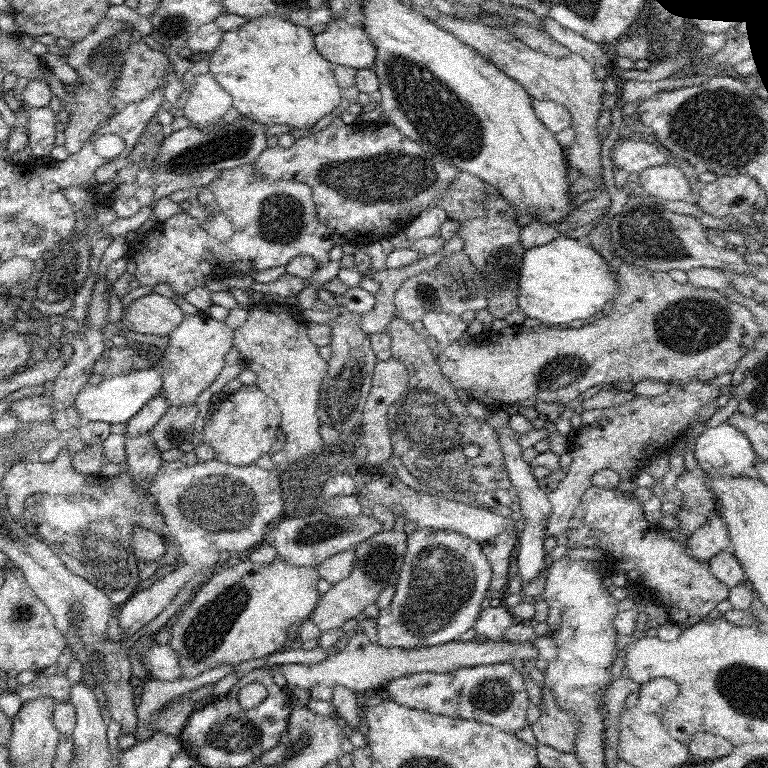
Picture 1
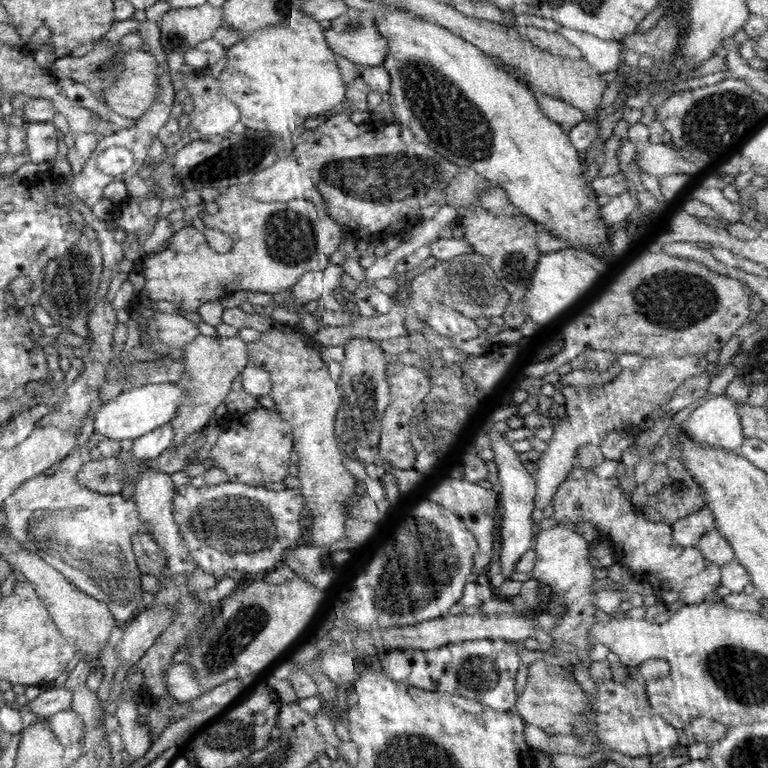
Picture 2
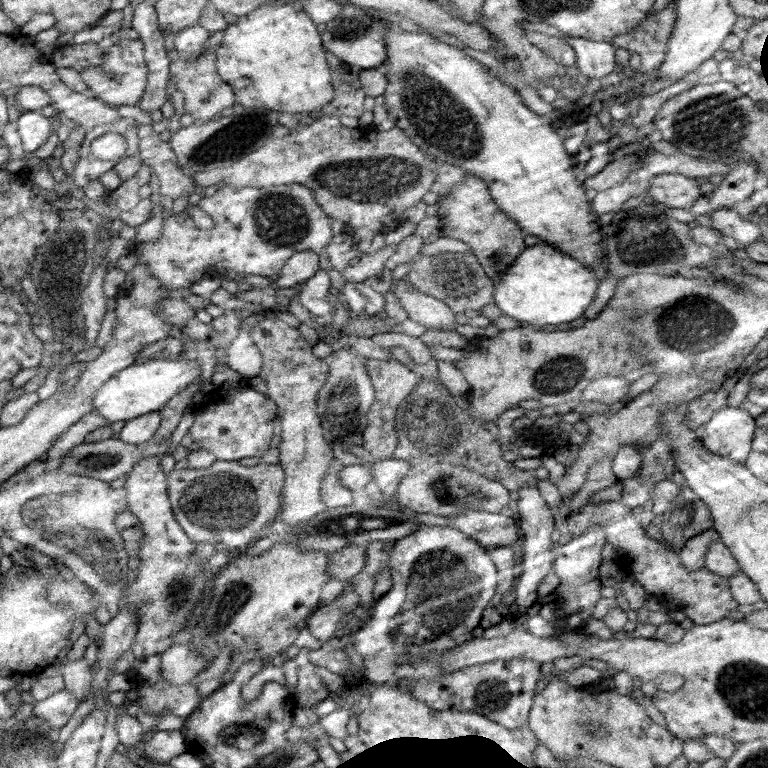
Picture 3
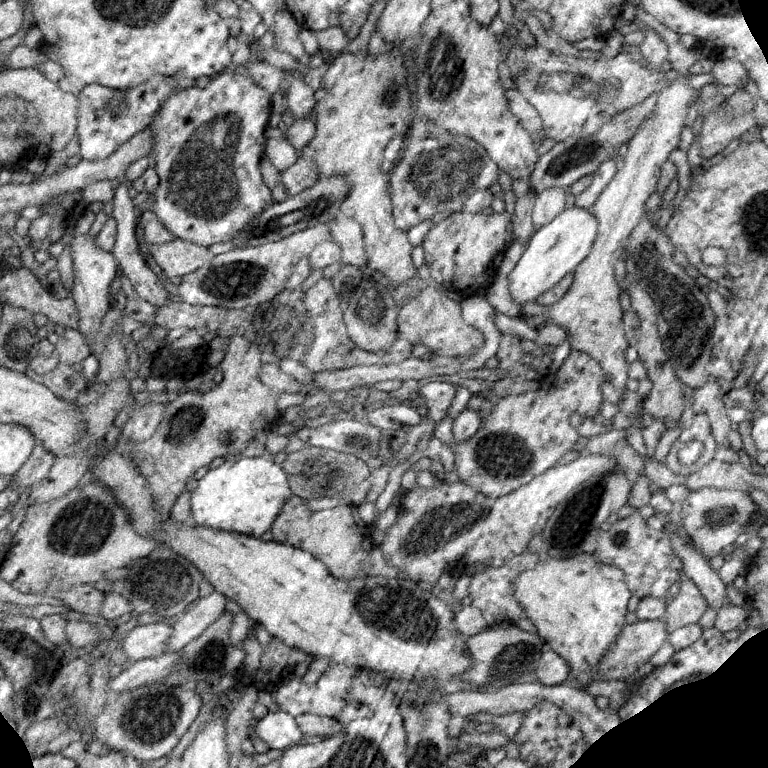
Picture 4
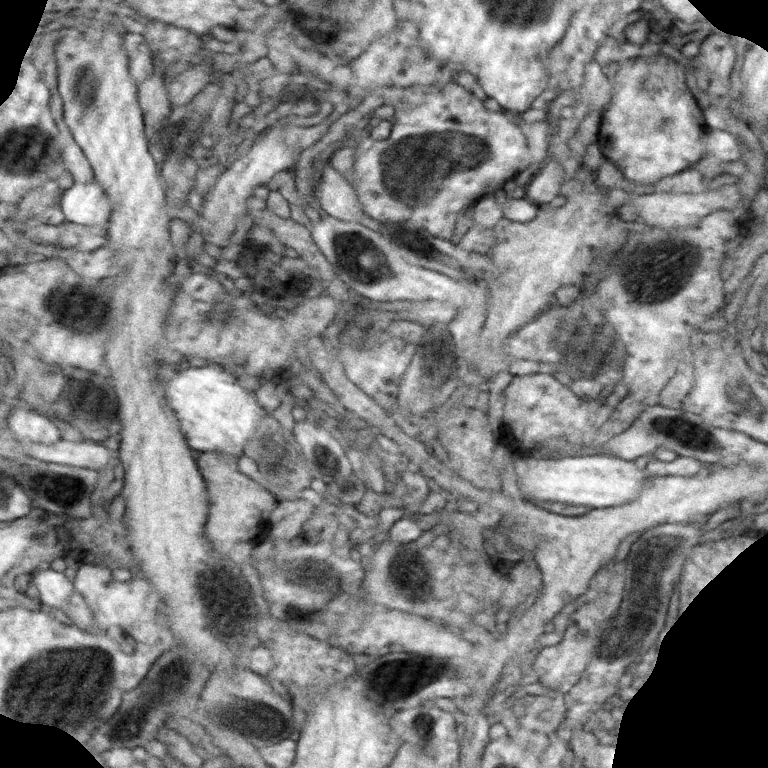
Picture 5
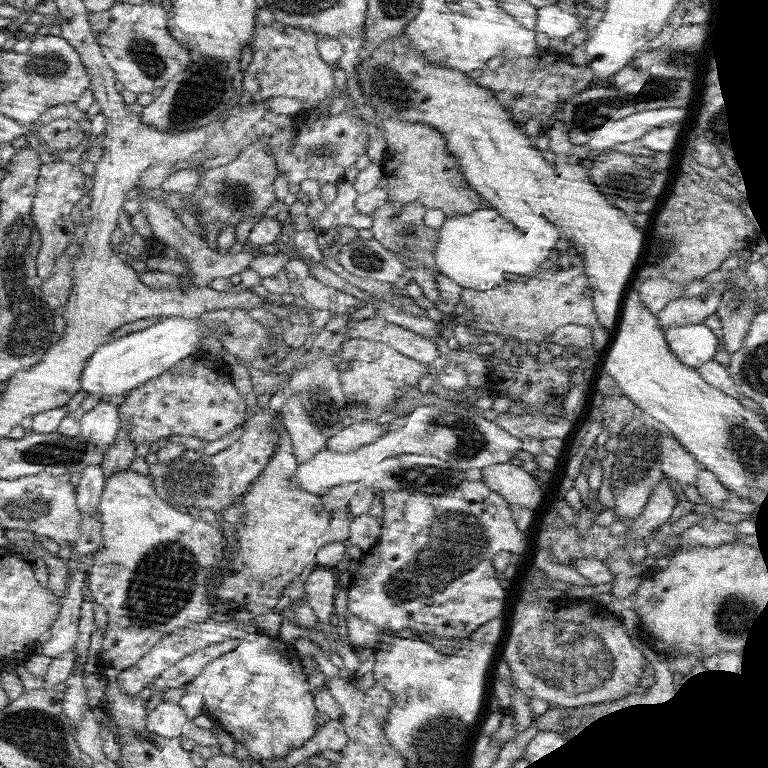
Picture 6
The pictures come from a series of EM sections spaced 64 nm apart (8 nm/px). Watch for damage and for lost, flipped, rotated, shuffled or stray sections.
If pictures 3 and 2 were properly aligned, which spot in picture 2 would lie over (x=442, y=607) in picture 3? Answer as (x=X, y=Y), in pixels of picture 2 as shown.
(x=422, y=580)

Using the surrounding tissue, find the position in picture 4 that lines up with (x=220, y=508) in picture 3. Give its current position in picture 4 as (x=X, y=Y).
(x=441, y=167)

